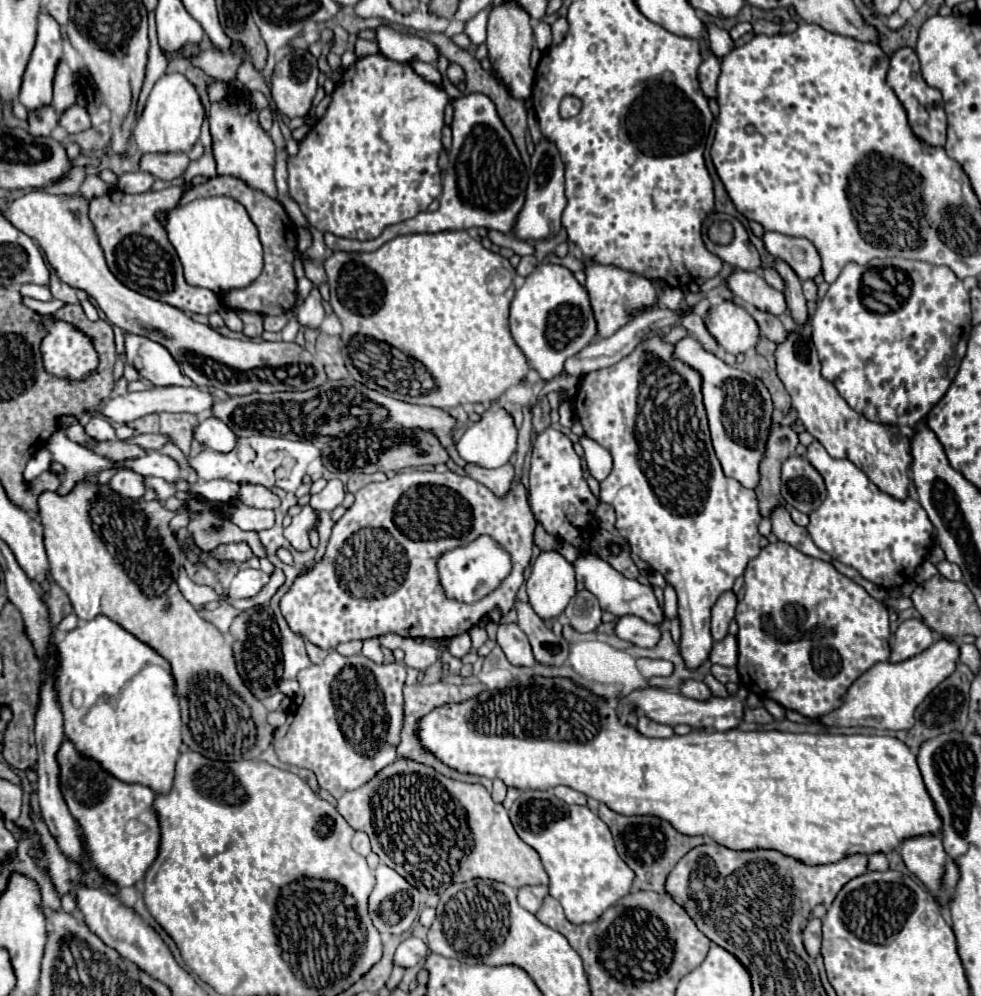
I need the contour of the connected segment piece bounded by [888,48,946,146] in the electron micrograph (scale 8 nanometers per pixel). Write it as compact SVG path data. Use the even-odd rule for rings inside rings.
M900 48L892 58L890 58L890 70L888 70L888 84L900 98L902 106L908 112L908 122L914 130L914 134L924 140L930 146L944 146L946 142L946 112L942 104L942 94L928 86L926 80L922 78L918 56L910 48Z

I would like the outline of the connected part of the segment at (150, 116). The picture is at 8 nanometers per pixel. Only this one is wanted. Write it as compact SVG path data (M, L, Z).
M182 74L162 76L150 96L146 98L144 110L134 126L134 142L142 154L166 154L166 152L190 152L200 138L200 126L204 120L204 108L198 92Z

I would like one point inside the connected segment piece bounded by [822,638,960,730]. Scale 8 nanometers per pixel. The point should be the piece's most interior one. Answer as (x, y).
(884, 697)

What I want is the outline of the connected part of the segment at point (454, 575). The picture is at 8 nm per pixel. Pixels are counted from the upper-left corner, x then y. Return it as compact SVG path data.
M480 536L470 546L454 548L446 552L438 560L438 572L440 572L444 592L450 598L472 604L482 600L486 594L490 594L500 584L500 580L504 580L510 574L510 556L508 552L502 552L502 548L494 544L494 540L490 540L488 536Z

